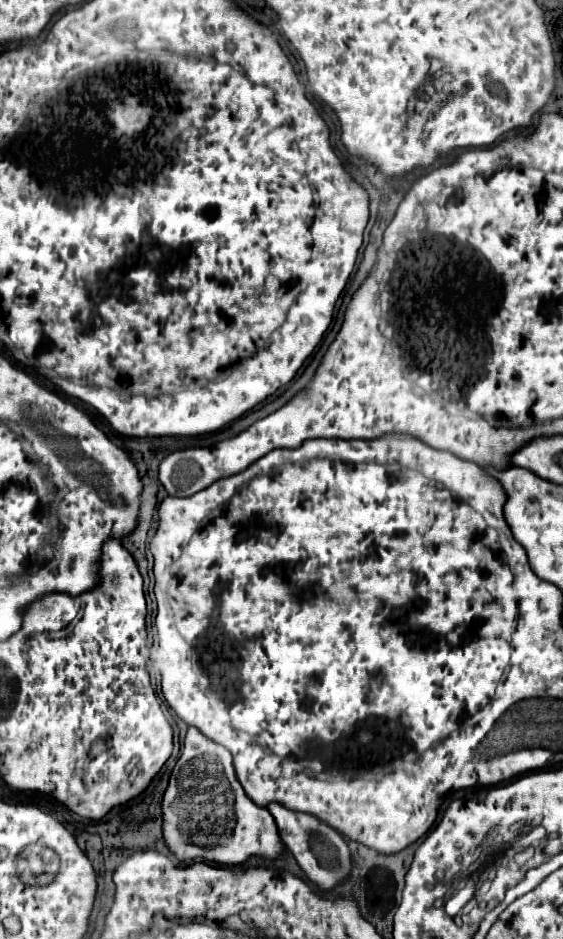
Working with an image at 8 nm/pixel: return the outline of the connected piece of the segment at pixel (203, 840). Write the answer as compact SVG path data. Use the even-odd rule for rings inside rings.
M197 729L187 731L181 757L177 759L169 785L163 793L161 813L163 841L181 863L203 859L233 867L247 863L251 857L275 861L285 853L285 845L277 833L271 813L257 807L237 781L231 753L205 739Z

